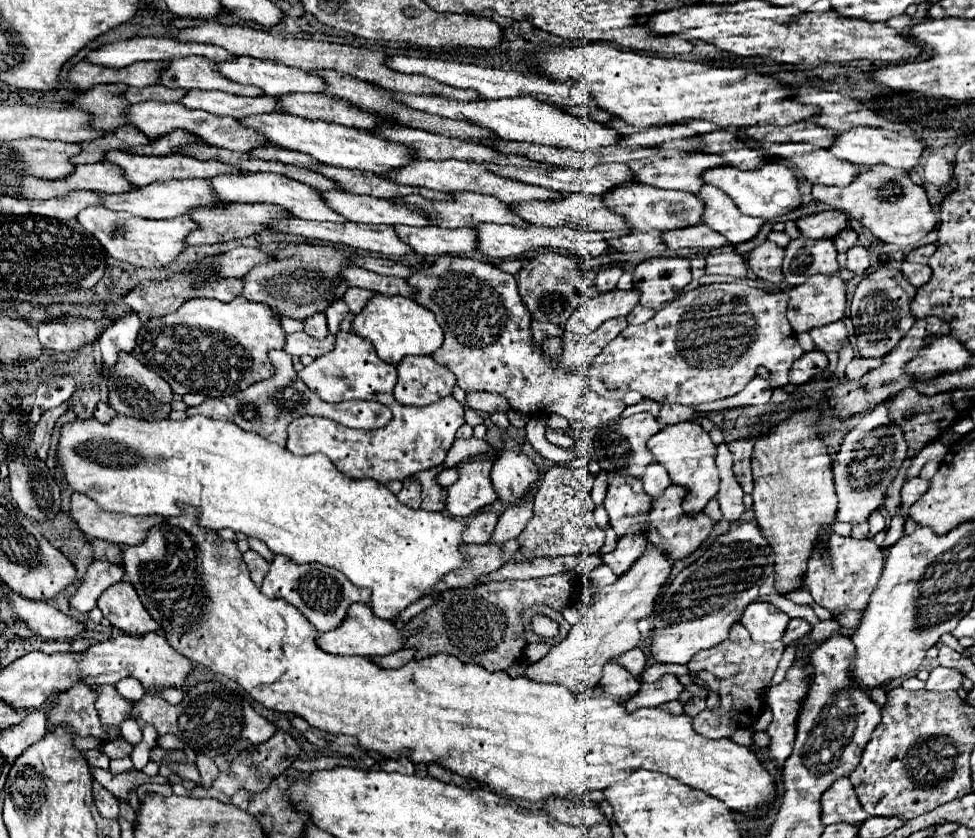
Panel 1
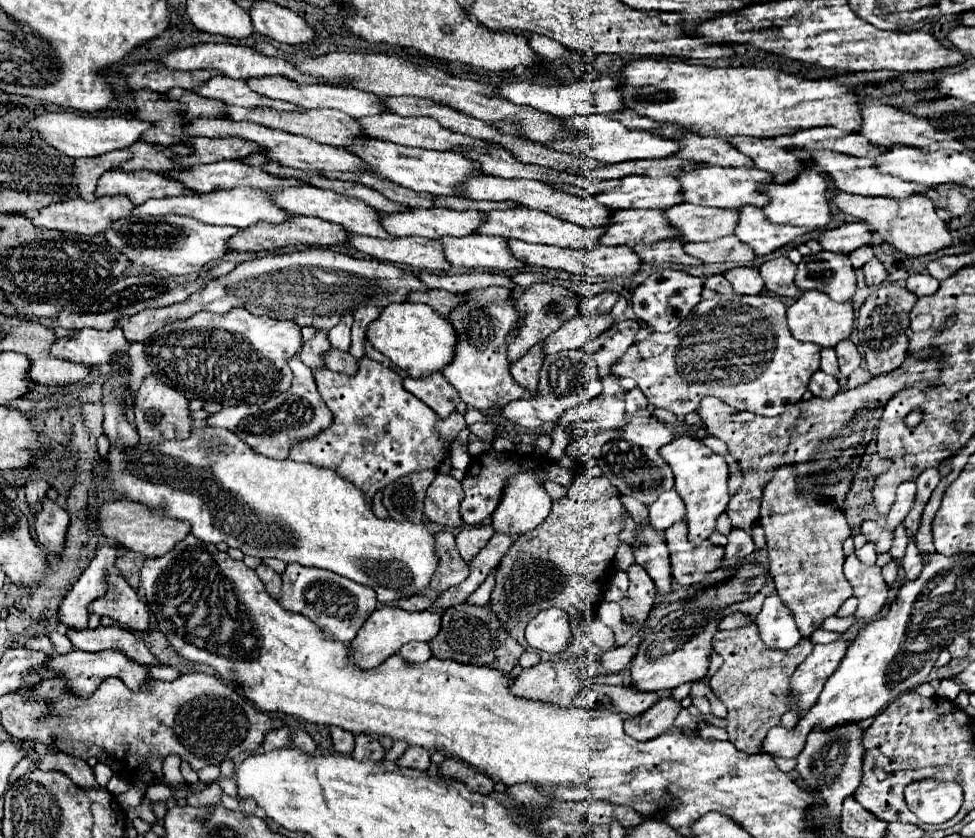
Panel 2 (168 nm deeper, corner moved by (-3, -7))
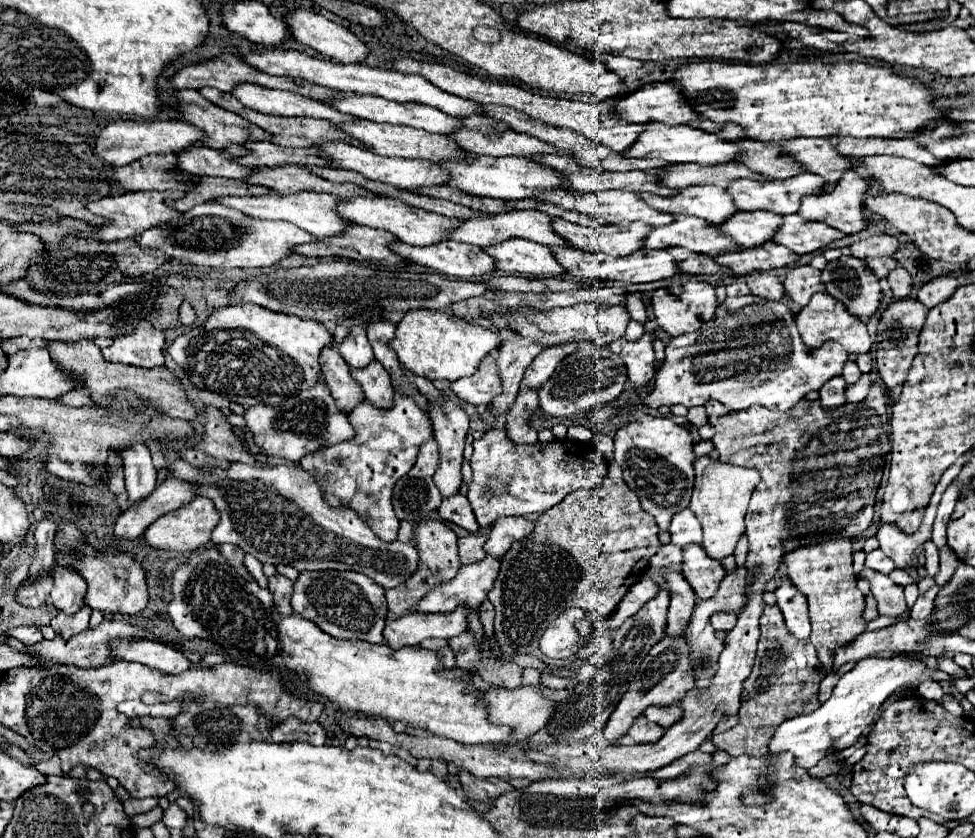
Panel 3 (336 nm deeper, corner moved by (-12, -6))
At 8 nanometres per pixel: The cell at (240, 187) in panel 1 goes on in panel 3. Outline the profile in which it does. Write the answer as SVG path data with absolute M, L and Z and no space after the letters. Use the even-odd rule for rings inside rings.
M355 197L355 199L343 201L337 207L337 211L345 219L349 219L351 223L367 225L367 227L375 227L375 229L385 229L385 231L397 235L403 243L421 245L421 247L423 245L437 245L437 243L445 241L449 231L453 231L453 229L457 229L461 225L461 219L451 219L451 217L429 213L429 211L423 211L423 209L417 209L417 207L409 207L403 201L389 199L389 197L375 197L375 199Z

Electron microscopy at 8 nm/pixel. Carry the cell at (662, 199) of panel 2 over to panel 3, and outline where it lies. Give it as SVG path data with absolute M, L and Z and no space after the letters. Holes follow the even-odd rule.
M715 185L685 187L673 197L657 197L651 193L641 195L647 205L659 211L675 215L695 215L707 219L711 225L721 225L739 211L727 189Z

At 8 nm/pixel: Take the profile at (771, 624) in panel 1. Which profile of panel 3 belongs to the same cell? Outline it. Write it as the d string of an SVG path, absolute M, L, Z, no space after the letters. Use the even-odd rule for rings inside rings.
M785 579L781 587L775 591L777 595L777 605L785 615L785 625L797 637L799 641L809 639L811 633L811 623L807 615L807 597L795 589L795 585Z

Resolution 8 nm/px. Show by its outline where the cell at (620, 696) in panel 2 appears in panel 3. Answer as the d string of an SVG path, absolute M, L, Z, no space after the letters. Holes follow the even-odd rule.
M673 705L669 709L655 709L655 707L649 707L645 711L645 717L657 725L661 725L663 729L669 729L673 723L677 723L681 717L683 717L683 709L679 705Z

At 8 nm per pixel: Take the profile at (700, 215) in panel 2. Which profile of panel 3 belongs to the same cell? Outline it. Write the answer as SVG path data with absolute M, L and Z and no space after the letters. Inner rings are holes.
M753 211L753 213L737 213L737 217L731 217L725 221L725 225L719 225L725 235L733 237L735 241L741 241L741 245L747 247L759 247L767 241L773 241L777 231L783 225L783 217L771 211Z

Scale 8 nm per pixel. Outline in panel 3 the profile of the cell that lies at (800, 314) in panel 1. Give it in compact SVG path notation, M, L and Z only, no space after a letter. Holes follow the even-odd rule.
M815 293L811 297L811 301L799 311L795 321L797 321L797 329L799 329L805 345L811 347L811 349L817 349L825 341L833 339L833 341L839 341L849 353L855 353L855 355L871 351L871 343L873 341L871 341L871 337L867 333L865 323L861 319L845 313L845 305L841 305L841 301L829 297L827 293Z

